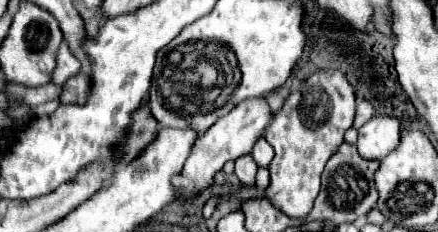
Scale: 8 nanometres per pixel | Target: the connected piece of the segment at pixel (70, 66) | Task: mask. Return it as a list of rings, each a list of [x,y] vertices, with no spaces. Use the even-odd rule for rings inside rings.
[[[64,42],[62,48],[58,50],[58,60],[56,60],[56,70],[54,70],[54,84],[66,84],[68,78],[76,76],[76,72],[80,72],[80,62],[72,56],[72,52],[68,50],[68,44]]]

